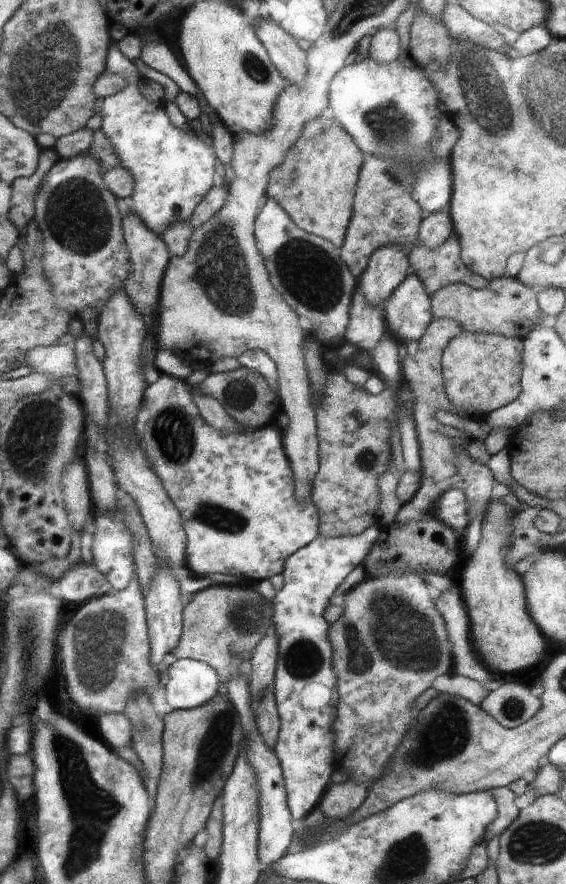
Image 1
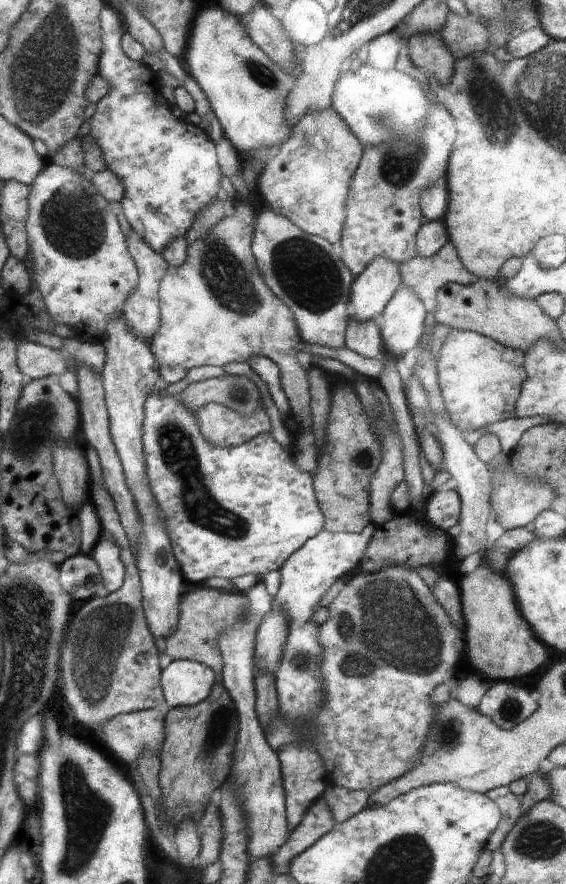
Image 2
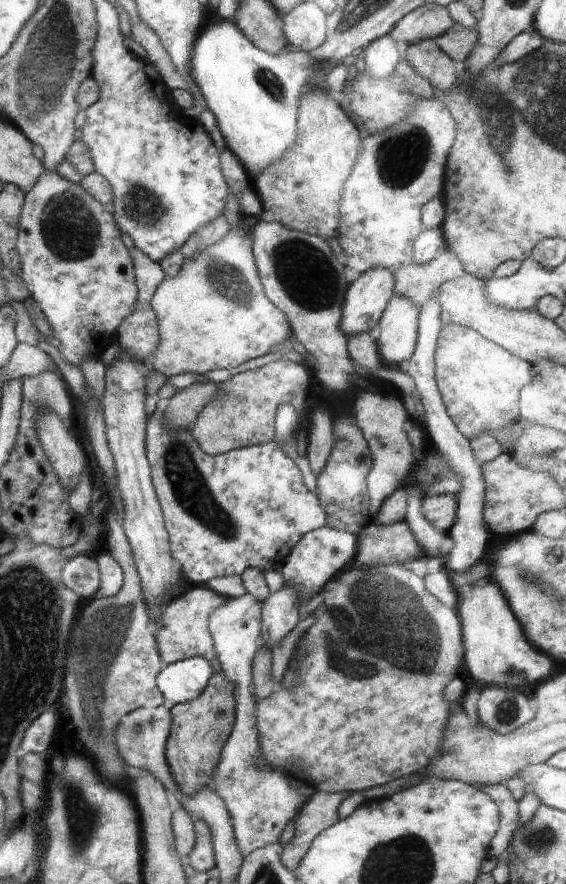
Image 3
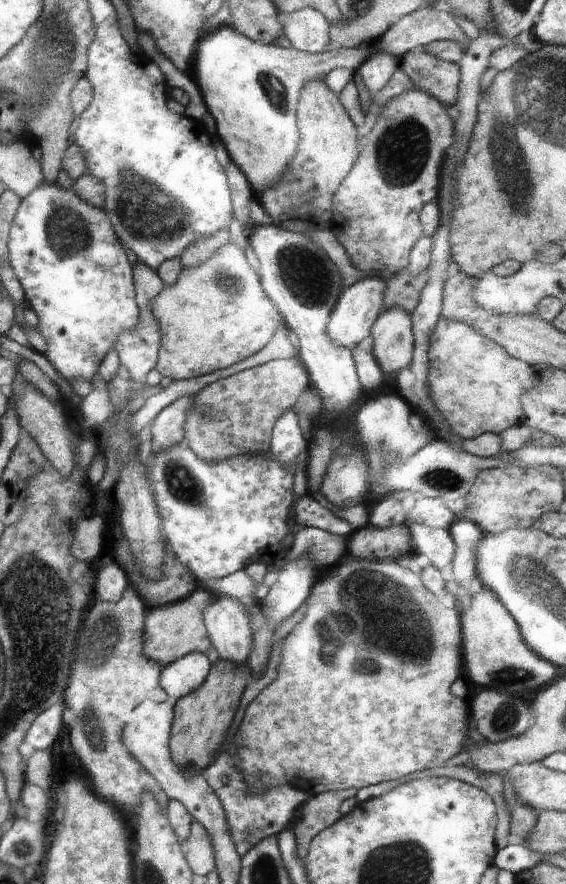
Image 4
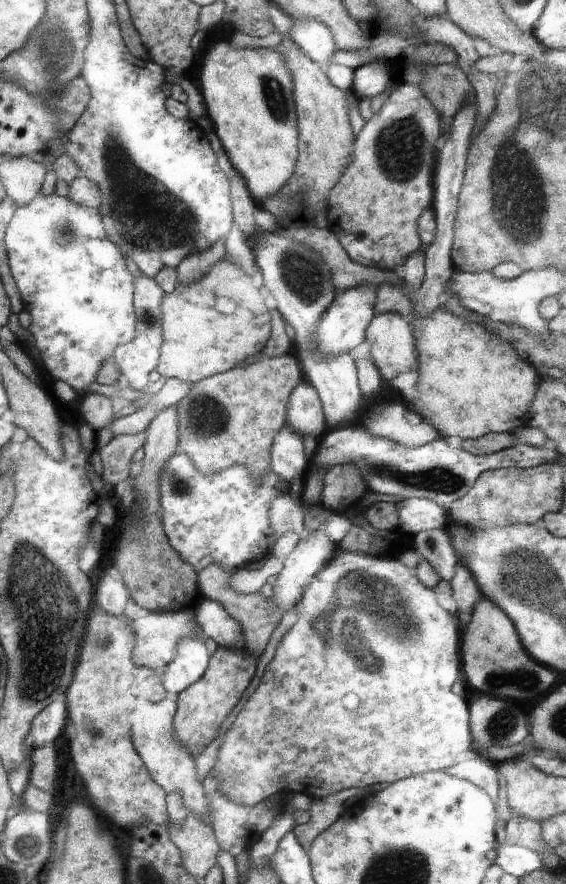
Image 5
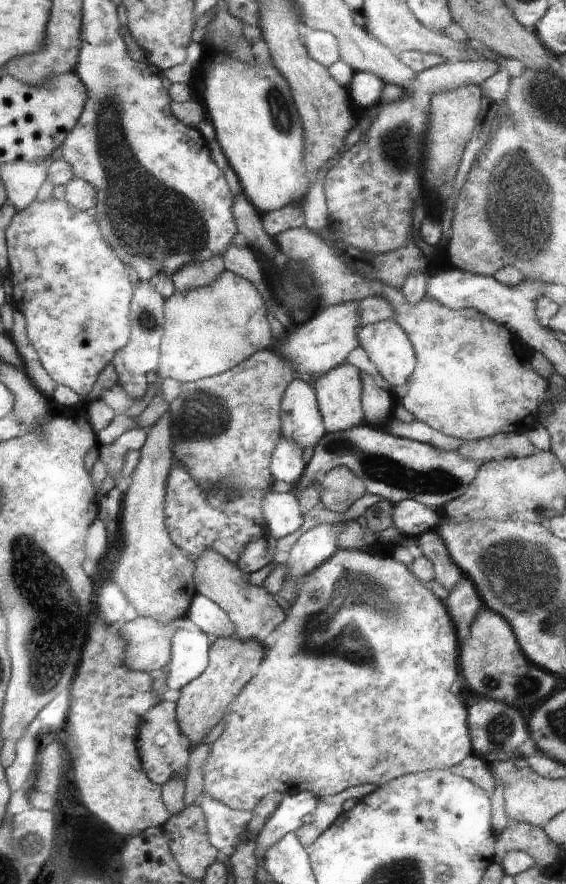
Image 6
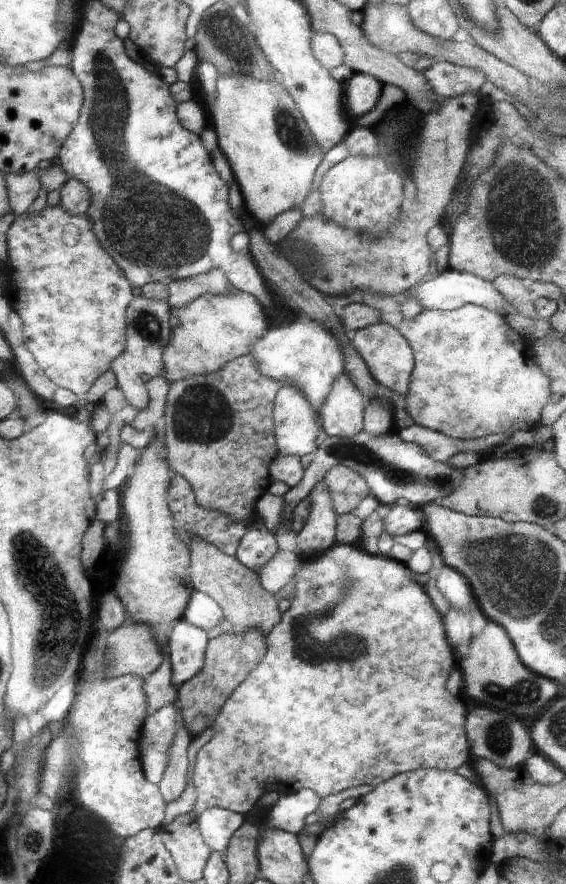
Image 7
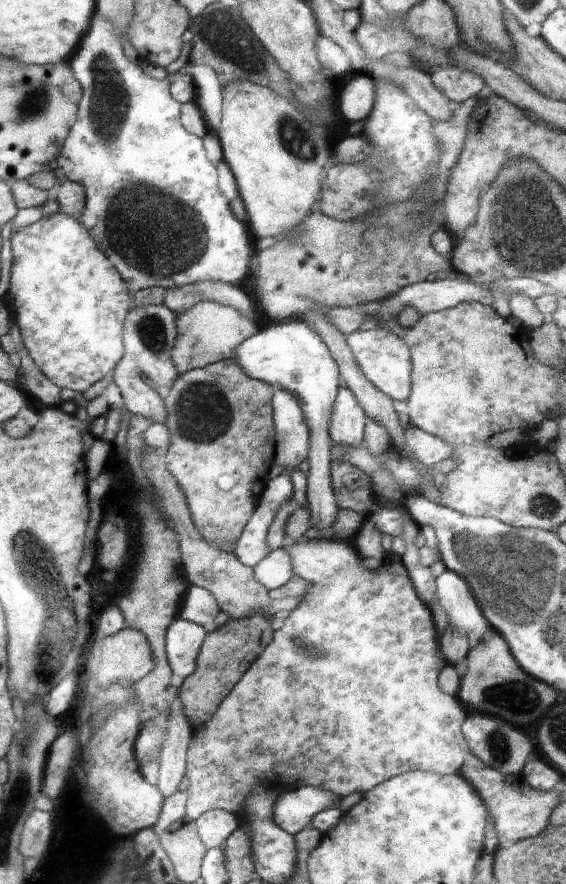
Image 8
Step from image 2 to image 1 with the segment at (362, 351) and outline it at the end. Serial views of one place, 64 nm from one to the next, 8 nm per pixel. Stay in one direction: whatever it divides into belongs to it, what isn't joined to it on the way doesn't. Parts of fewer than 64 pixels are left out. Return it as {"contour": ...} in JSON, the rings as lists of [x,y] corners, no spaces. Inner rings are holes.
{"contour":[[[354,290],[350,322],[346,328],[348,344],[372,352],[384,334],[384,320],[376,306],[366,304],[360,290]]]}

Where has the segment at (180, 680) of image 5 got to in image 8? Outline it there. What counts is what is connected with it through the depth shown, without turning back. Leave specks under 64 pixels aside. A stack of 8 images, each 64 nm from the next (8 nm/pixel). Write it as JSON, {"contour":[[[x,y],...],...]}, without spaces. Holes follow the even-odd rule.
{"contour":[[[176,618],[166,632],[166,656],[170,660],[172,672],[186,678],[194,672],[196,654],[200,652],[206,630],[188,620]]]}

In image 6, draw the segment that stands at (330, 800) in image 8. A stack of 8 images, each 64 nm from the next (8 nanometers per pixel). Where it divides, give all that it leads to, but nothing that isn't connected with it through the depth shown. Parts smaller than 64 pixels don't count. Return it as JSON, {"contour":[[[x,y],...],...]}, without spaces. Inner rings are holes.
{"contour":[[[298,792],[292,796],[284,796],[278,808],[272,812],[270,820],[262,828],[262,840],[266,844],[276,842],[282,834],[296,832],[302,826],[302,816],[314,812],[316,798],[310,792]]]}

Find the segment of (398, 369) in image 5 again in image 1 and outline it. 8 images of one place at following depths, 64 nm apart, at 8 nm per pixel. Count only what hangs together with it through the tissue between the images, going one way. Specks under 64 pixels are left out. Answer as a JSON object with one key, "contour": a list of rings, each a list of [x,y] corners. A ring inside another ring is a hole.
{"contour":[[[408,276],[384,304],[384,318],[388,330],[400,340],[420,340],[430,324],[430,295],[426,296],[416,276]]]}

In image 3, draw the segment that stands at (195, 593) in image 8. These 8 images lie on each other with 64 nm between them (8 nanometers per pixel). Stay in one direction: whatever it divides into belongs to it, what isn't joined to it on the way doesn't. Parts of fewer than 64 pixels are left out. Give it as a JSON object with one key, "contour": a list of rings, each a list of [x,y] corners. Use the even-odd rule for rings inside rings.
{"contour":[[[251,594],[242,597],[228,598],[227,602],[214,610],[208,618],[210,635],[213,639],[215,656],[222,665],[224,675],[236,682],[236,724],[228,742],[222,748],[220,762],[212,774],[212,782],[232,818],[234,838],[242,856],[248,856],[252,850],[278,842],[278,834],[284,826],[296,816],[298,804],[306,800],[306,796],[292,788],[284,774],[270,772],[262,760],[258,760],[258,736],[254,732],[254,682],[252,682],[252,662],[259,652],[261,642],[261,609],[263,602],[258,602]]]}

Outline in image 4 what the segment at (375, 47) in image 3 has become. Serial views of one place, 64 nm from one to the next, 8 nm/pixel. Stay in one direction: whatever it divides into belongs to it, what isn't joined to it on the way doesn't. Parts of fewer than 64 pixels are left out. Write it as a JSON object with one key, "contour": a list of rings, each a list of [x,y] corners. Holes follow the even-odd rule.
{"contour":[[[376,54],[370,60],[366,60],[360,66],[360,78],[364,82],[364,86],[374,92],[374,90],[382,90],[388,80],[392,78],[392,74],[396,72],[396,58],[390,54]]]}

